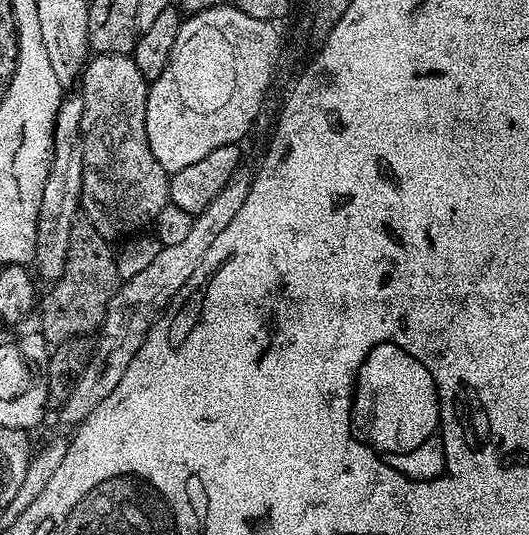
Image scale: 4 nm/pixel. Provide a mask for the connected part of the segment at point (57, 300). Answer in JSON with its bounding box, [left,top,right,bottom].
[38,219,122,343]

